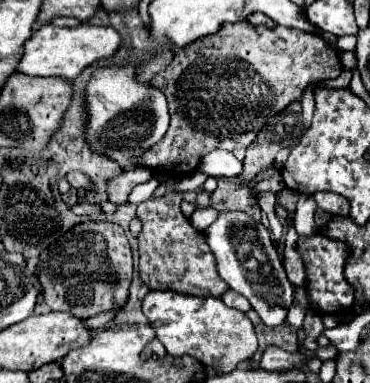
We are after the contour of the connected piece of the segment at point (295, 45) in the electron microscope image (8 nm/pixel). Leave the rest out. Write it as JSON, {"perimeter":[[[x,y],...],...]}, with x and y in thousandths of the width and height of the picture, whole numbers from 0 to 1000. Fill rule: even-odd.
{"perimeter":[[[668,55],[608,60],[581,91],[559,91],[484,128],[468,117],[462,128],[473,133],[468,164],[408,206],[408,222],[451,248],[462,326],[446,363],[414,379],[376,415],[376,426],[386,426],[392,436],[457,446],[462,457],[468,446],[473,457],[516,457],[543,426],[543,415],[576,389],[635,394],[646,384],[673,384],[700,337],[722,321],[727,300],[765,290],[765,279],[792,264],[814,264],[814,243],[835,217],[868,206],[905,206],[927,185],[916,144],[889,117],[878,117],[862,91],[759,65],[743,76],[722,76],[711,65],[689,70]]]}

